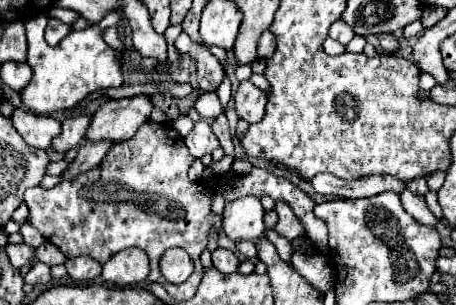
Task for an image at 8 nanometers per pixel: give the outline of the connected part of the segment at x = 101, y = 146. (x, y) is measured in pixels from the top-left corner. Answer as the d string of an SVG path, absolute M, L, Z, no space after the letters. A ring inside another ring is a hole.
M98 143L98 145L80 145L78 155L74 157L74 161L68 165L68 169L62 173L62 179L74 179L76 175L92 169L94 165L98 165L104 155L110 151L110 143Z

